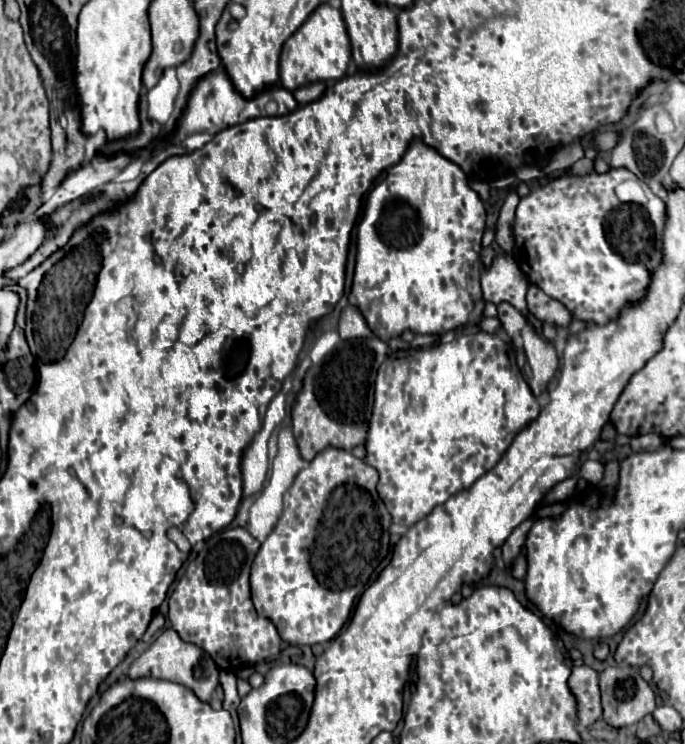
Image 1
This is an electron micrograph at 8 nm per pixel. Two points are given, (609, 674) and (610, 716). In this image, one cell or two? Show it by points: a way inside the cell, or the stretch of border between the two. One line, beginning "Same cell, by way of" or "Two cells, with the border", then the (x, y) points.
Same cell, by way of (610, 695)

